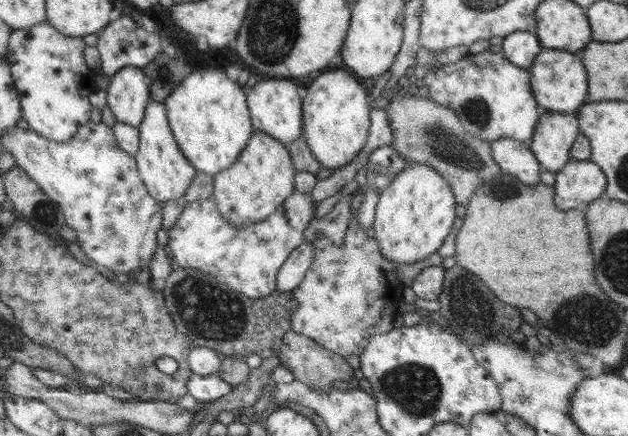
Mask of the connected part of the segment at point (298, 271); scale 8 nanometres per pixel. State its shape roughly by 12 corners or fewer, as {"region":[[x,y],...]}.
{"region":[[314,245],[293,249],[276,278],[276,291],[291,293],[312,263]]}

